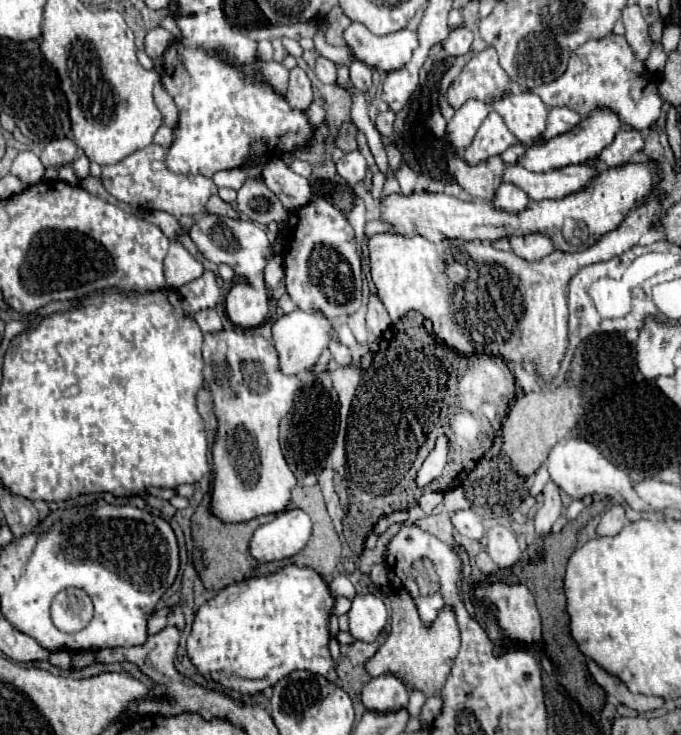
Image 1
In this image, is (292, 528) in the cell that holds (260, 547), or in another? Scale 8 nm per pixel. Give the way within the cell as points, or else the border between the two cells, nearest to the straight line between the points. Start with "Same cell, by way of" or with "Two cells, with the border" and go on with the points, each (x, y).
Same cell, by way of (276, 532)

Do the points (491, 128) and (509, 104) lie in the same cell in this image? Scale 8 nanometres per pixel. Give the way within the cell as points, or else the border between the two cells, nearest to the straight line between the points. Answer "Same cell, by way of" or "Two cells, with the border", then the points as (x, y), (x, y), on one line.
Two cells, with the border (491, 108), (503, 118), (507, 128), (523, 142), (523, 145)

